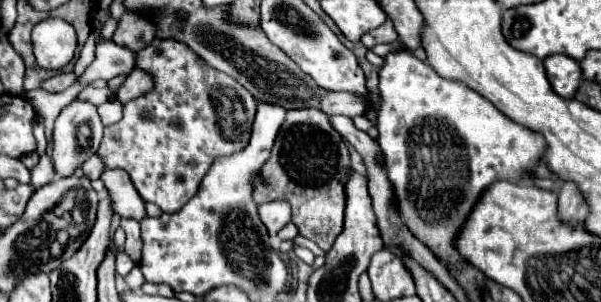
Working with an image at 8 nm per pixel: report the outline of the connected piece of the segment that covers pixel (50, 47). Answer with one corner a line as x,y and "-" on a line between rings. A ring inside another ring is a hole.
46,18
34,26
32,42
38,64
48,70
60,70
74,56
76,32
60,30
58,18

